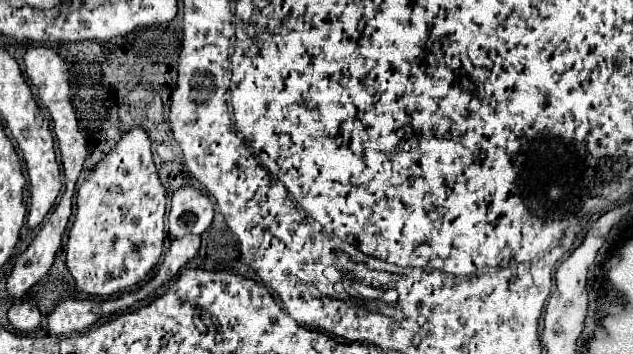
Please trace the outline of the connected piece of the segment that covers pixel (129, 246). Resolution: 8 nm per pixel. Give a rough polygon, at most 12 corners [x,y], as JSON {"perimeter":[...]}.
{"perimeter":[[128,131],[76,197],[66,267],[94,297],[156,267],[166,191]]}

